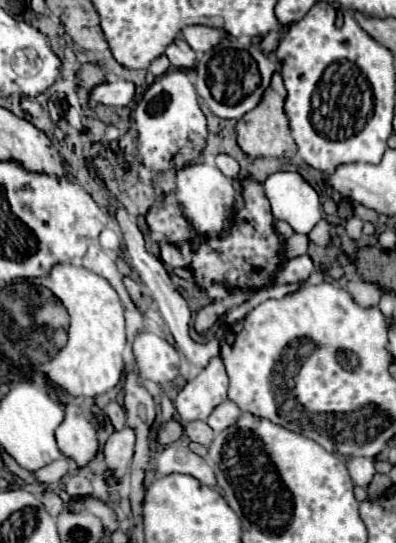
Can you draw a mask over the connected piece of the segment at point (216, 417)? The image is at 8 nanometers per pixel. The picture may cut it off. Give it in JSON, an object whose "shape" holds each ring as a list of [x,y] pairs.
{"shape":[[[225,400],[225,402],[221,402],[221,406],[217,406],[217,408],[211,412],[211,416],[207,418],[207,424],[209,424],[215,432],[221,432],[221,430],[225,430],[227,426],[231,426],[233,422],[237,422],[239,414],[241,414],[239,406],[237,406],[233,400]]]}

